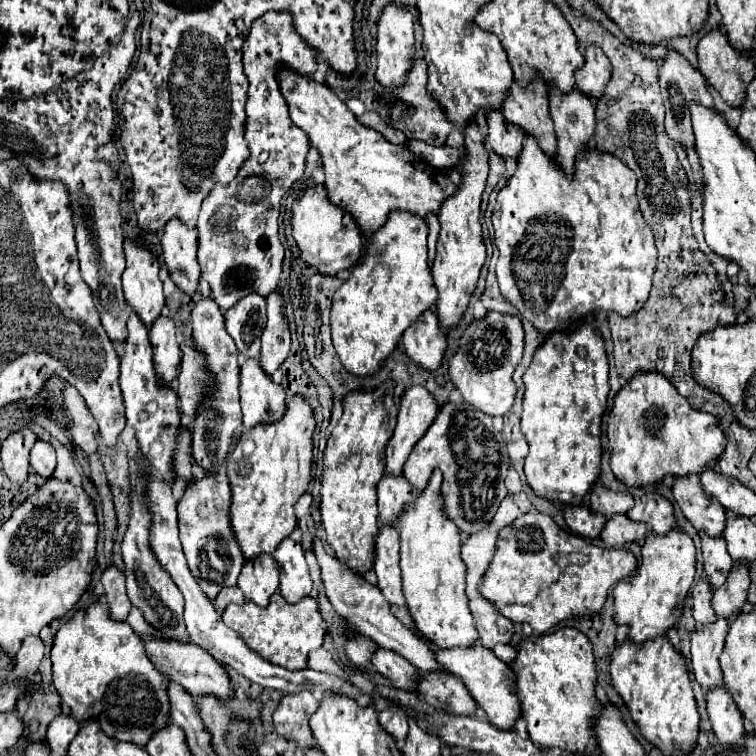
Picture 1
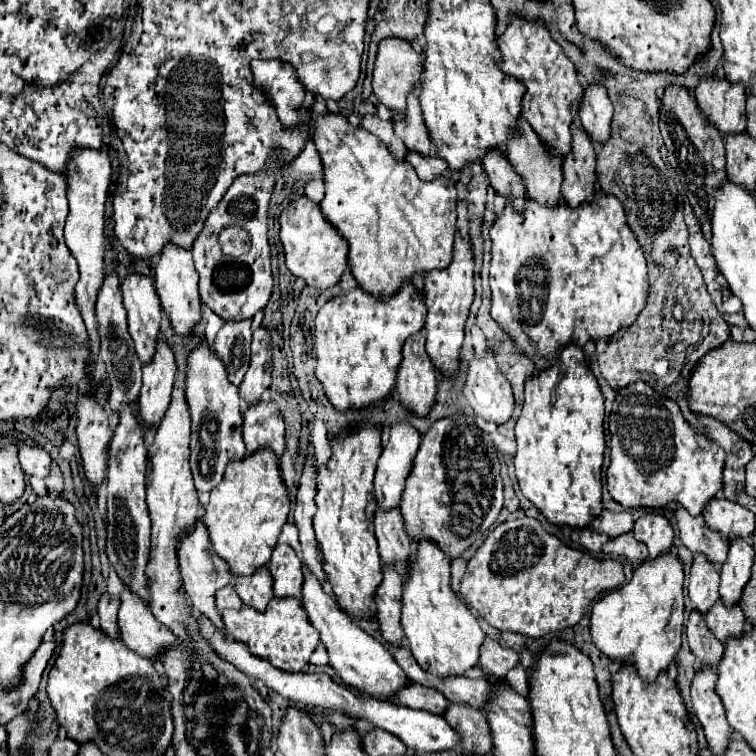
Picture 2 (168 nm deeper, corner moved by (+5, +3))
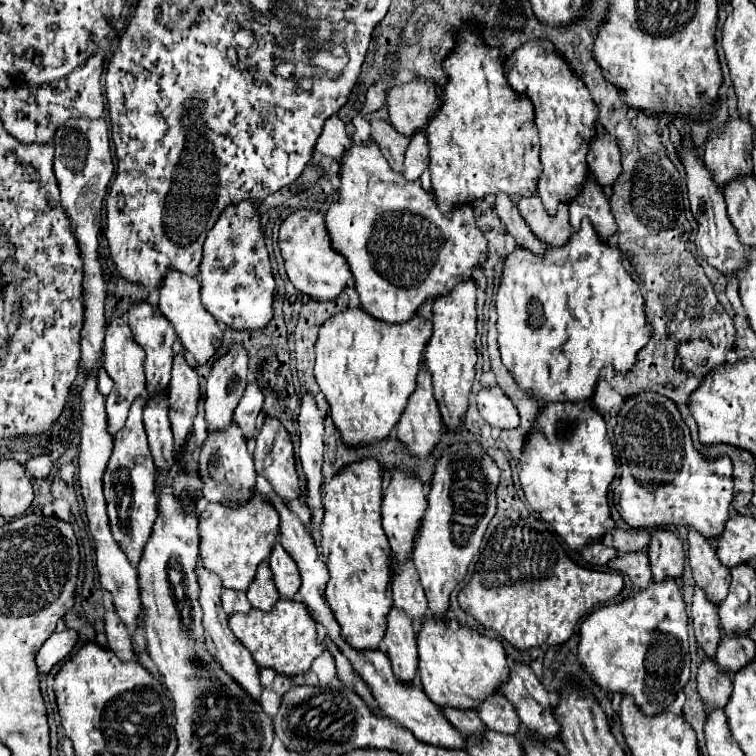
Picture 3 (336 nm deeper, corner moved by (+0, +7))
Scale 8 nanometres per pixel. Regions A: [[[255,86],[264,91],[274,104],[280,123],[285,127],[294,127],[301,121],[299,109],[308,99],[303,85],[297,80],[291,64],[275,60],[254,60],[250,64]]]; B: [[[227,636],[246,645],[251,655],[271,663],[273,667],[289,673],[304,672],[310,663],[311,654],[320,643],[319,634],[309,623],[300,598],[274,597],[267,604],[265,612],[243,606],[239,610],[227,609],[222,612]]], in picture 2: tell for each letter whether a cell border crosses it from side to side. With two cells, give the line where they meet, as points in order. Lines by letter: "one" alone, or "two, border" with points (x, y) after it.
A: one
B: one

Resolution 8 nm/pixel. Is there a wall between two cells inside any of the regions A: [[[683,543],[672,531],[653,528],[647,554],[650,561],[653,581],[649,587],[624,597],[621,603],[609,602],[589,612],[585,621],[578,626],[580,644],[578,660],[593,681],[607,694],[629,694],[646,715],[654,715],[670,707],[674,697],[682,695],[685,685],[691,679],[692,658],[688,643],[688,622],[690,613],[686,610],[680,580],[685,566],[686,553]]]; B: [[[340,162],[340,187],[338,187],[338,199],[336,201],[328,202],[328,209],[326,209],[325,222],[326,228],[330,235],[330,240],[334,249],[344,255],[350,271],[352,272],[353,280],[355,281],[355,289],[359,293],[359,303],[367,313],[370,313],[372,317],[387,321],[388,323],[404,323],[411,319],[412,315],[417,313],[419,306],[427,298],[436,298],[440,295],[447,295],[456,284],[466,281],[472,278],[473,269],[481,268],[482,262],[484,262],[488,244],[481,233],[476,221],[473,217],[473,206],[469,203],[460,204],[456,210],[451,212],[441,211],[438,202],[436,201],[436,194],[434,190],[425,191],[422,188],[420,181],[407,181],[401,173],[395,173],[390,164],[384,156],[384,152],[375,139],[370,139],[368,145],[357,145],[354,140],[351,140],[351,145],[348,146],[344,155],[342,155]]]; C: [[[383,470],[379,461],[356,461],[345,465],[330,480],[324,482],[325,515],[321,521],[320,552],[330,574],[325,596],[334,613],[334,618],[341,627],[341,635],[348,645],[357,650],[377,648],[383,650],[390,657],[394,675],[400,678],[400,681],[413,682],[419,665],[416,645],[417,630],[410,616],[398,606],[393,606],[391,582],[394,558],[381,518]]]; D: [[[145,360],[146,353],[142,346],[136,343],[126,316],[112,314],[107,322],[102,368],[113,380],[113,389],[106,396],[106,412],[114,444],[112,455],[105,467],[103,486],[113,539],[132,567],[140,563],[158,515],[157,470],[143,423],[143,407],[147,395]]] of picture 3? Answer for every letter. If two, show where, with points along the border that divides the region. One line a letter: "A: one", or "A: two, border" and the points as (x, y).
A: two, border (653, 581), (670, 576), (679, 581)
B: one
C: two, border (392, 605), (386, 615), (386, 625), (382, 638), (378, 643), (379, 647)
D: two, border (145, 396), (138, 396), (131, 403), (125, 422), (113, 436)

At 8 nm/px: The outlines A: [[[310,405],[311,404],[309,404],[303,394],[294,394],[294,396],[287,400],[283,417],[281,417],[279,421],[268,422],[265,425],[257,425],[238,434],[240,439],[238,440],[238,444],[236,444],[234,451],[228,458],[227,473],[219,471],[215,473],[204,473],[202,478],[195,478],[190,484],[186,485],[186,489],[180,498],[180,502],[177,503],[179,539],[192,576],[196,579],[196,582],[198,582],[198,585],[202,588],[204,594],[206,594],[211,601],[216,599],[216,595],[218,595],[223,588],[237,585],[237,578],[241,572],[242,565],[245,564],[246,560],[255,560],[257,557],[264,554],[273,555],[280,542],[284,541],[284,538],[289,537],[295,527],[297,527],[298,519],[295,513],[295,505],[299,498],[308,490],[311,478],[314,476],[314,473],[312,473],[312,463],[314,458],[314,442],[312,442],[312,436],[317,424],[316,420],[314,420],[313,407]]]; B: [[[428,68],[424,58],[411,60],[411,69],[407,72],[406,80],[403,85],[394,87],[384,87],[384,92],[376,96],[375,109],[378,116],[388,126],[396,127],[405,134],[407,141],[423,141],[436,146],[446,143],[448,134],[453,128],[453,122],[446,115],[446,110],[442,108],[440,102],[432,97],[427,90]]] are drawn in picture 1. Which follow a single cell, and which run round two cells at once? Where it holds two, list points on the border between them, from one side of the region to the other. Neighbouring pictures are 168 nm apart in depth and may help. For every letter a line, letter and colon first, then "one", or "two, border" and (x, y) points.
A: two, border (227, 473), (231, 489), (228, 521), (245, 560)
B: one

